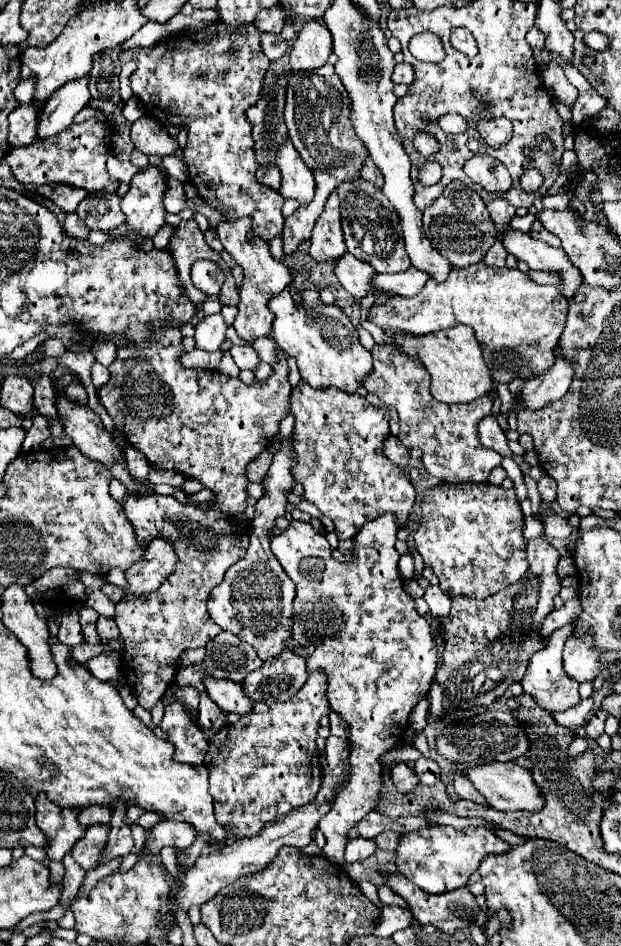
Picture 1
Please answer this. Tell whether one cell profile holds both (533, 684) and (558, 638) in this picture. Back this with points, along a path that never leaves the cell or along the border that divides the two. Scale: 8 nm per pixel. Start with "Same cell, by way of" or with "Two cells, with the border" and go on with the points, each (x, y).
Same cell, by way of (546, 661)

